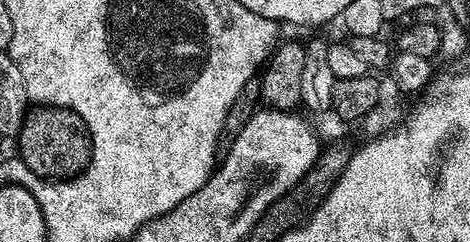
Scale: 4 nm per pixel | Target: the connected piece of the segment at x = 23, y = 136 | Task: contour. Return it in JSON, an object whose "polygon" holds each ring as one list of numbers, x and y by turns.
{"polygon":[[36,105,24,114,18,134,19,160,38,177,67,179,77,177,92,161,92,137,83,119,74,111,57,105]]}

